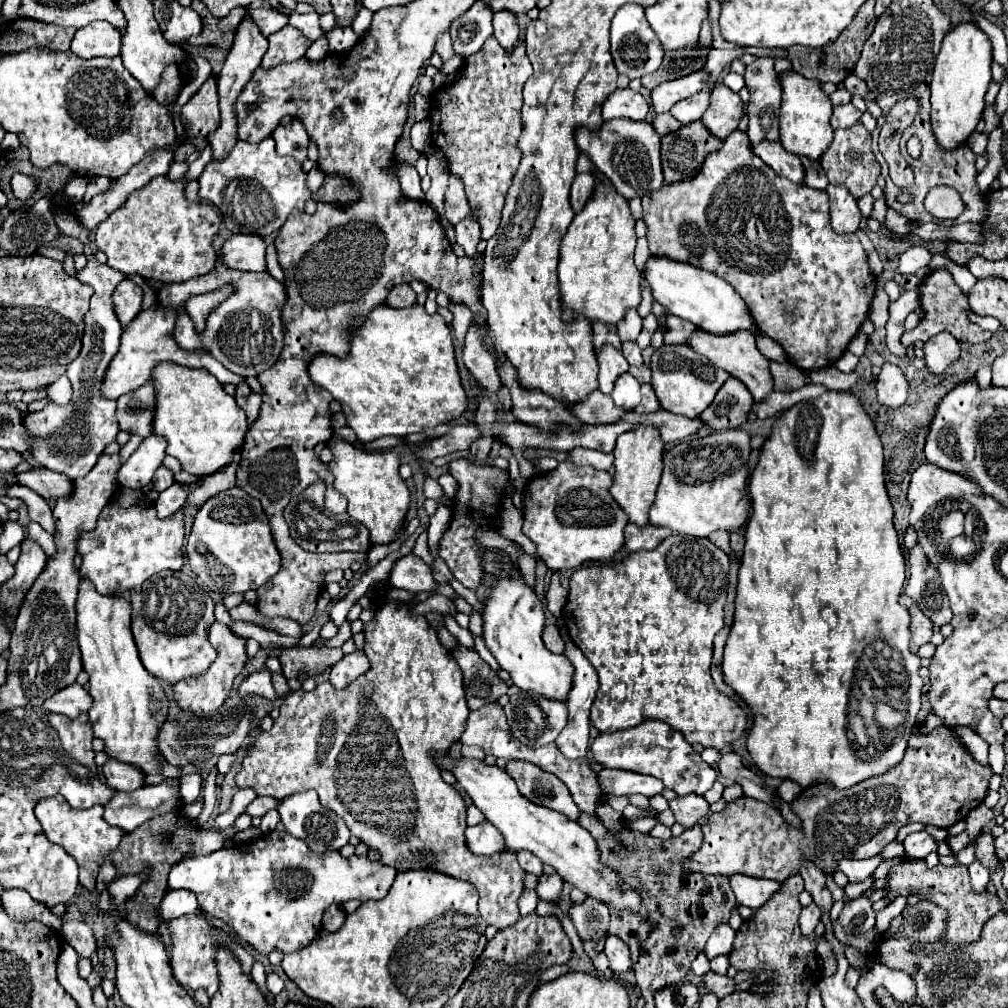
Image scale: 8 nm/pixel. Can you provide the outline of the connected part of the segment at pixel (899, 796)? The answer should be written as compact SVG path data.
M940 726L940 728L934 728L930 734L920 734L918 728L914 728L902 762L892 766L888 772L872 776L846 790L838 790L828 782L806 788L812 791L802 792L791 803L792 810L802 822L802 829L792 828L776 808L762 804L754 798L742 796L730 802L722 812L710 814L708 824L702 826L704 842L700 850L694 852L688 860L682 860L682 866L688 872L700 872L700 874L722 874L722 876L746 874L746 876L784 882L788 876L798 874L800 860L806 858L806 860L814 860L820 870L836 872L836 864L844 856L872 858L880 854L884 846L896 838L896 832L910 822L950 828L958 820L964 820L968 812L974 810L978 804L982 804L982 800L986 798L988 782L992 774L994 774L992 766L984 766L976 762L974 756L966 750L966 746L954 736L954 732L950 732L950 728Z

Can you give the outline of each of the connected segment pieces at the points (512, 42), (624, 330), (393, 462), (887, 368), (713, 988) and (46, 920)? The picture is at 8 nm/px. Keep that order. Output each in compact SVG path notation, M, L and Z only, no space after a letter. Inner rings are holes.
M512 12L494 14L494 36L506 52L514 50L518 36L520 36L520 28L518 28L518 20Z
M626 312L626 320L622 320L622 324L618 324L618 336L622 342L626 340L636 340L638 334L642 330L642 318L638 316L638 312ZM634 318L638 318L638 324L634 324Z
M340 436L328 442L334 458L328 464L334 474L334 488L348 500L348 514L360 520L370 530L372 544L388 544L398 536L402 520L410 504L410 492L406 482L398 476L400 456L394 450L366 452Z
M884 362L878 382L876 382L876 390L878 390L880 404L884 404L886 408L902 406L908 396L908 382L906 382L904 372L896 364Z
M708 972L704 974L704 988L712 994L716 994L718 998L724 998L726 994L732 994L736 990L736 982L728 976L720 976L716 972Z
M22 888L4 890L2 906L14 920L22 920L22 922L38 920L42 924L48 924L54 930L60 930L60 924L54 924L56 918L50 914L50 910L42 902L36 902L32 896L28 896L28 892Z

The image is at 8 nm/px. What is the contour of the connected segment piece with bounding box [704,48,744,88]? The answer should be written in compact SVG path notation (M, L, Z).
M734 48L734 50L712 50L708 60L706 60L706 72L710 72L710 88L714 86L718 74L726 64L730 64L734 58L740 58L744 54L744 48Z

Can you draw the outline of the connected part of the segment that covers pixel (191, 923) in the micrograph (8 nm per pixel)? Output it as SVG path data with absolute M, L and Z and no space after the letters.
M200 912L174 918L174 920L170 920L166 924L166 928L168 928L170 940L172 940L172 970L174 970L174 978L184 988L188 988L188 990L204 988L206 994L208 994L208 998L212 998L216 994L216 990L218 990L218 972L216 972L214 948L220 942L226 944L226 946L230 946L234 950L234 954L238 954L238 958L240 958L240 963L242 964L242 970L250 976L254 958L246 952L244 946L240 946L238 942L234 942L234 938L230 936L228 930L216 928L216 926L208 924L208 920Z

